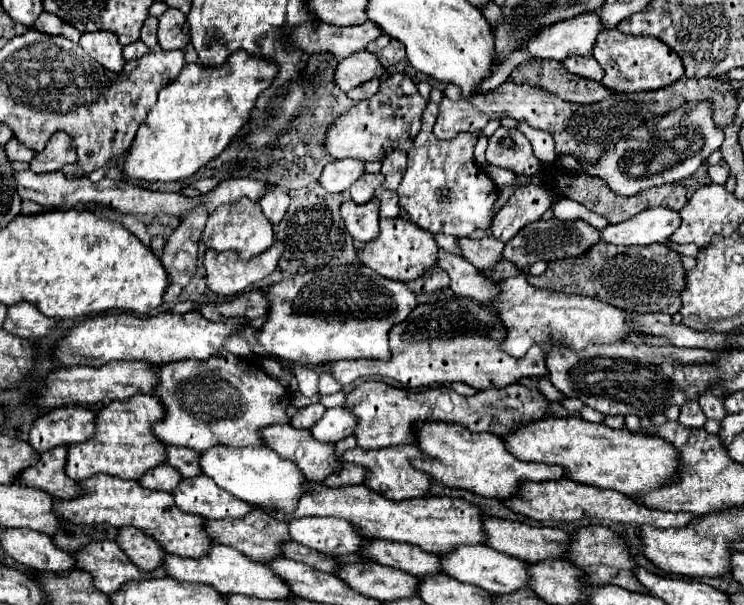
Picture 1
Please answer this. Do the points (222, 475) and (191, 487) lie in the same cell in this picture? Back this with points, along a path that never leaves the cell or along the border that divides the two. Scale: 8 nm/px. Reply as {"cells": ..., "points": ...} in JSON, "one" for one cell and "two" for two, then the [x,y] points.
{"cells":"two","points":[[201,473],[214,480],[220,488],[223,488],[223,491],[234,495],[235,499],[243,500],[243,503],[249,503],[252,506]]}

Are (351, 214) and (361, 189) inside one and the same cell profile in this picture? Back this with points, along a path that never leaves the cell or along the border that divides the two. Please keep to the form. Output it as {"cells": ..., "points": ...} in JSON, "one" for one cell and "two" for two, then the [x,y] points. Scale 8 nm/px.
{"cells":"two","points":[[349,197],[356,204],[366,204],[367,201],[373,200],[375,197]]}

